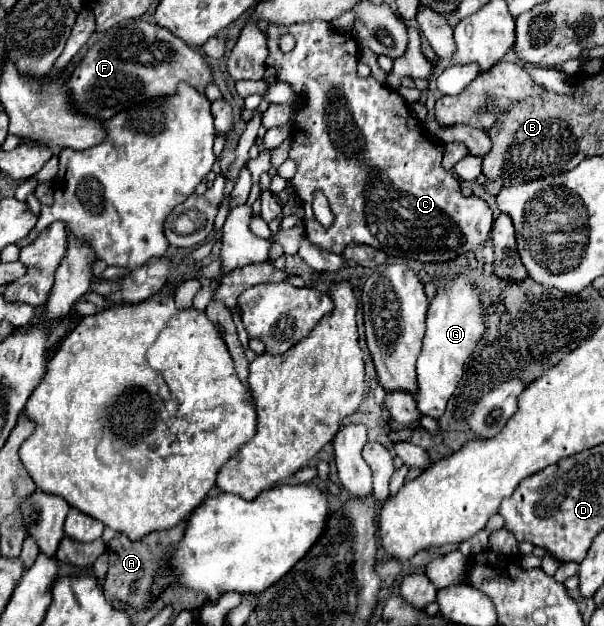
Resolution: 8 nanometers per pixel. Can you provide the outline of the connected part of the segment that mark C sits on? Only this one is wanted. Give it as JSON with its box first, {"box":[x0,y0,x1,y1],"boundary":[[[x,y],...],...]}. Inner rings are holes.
{"box":[266,20,494,262],"boundary":[[[320,20],[292,26],[268,26],[266,36],[270,50],[266,64],[276,66],[278,80],[292,84],[292,88],[304,96],[302,110],[292,128],[294,144],[290,158],[298,166],[292,186],[304,202],[304,230],[308,242],[336,254],[340,254],[346,244],[366,244],[386,252],[390,258],[446,262],[488,240],[494,222],[488,204],[476,196],[462,196],[460,182],[452,172],[444,172],[440,166],[444,148],[436,146],[424,132],[420,120],[408,114],[408,104],[398,92],[384,88],[374,76],[362,78],[356,74],[358,44],[352,36],[338,34],[330,28],[330,22]],[[284,34],[292,34],[296,40],[290,52],[278,50],[278,42]],[[314,190],[322,190],[330,202],[334,224],[328,228],[312,214]]]}

